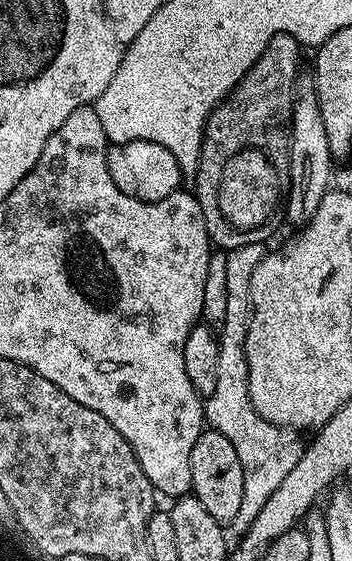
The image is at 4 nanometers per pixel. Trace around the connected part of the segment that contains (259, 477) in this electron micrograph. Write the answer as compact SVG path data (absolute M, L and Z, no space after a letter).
M250 243L246 247L237 247L227 253L227 312L222 319L220 349L216 360L216 389L212 396L204 400L204 422L207 427L220 436L225 436L236 448L240 456L240 468L244 470L244 500L240 512L236 512L232 526L246 532L253 524L255 516L264 508L265 502L282 484L292 468L296 467L304 449L299 435L284 426L277 426L264 420L252 408L248 392L248 364L242 350L246 342L246 326L250 322L250 285L252 272L262 259L263 243Z

